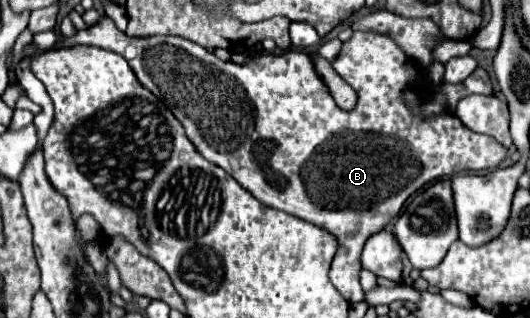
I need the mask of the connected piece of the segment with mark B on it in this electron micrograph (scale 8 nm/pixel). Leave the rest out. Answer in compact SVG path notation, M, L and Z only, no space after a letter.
M108 16L94 26L80 30L74 38L64 38L56 46L60 48L72 44L98 46L116 54L124 54L126 46L134 44L138 54L130 60L130 68L134 70L136 78L172 110L194 142L196 150L206 160L224 168L264 206L304 218L310 224L322 226L336 238L338 266L332 266L330 280L348 302L364 300L360 286L360 256L366 238L378 230L384 230L388 222L398 216L410 194L432 180L448 178L464 170L496 168L508 156L508 148L498 144L498 140L486 134L470 132L452 114L432 118L414 116L404 104L402 92L408 89L419 95L426 92L427 89L418 84L420 70L412 60L406 60L406 54L388 36L376 32L354 32L354 36L344 42L338 58L332 62L335 71L344 76L344 80L358 94L358 104L352 112L336 106L330 90L316 74L310 56L304 52L258 54L246 64L238 66L234 62L218 60L212 52L182 36L126 36Z

